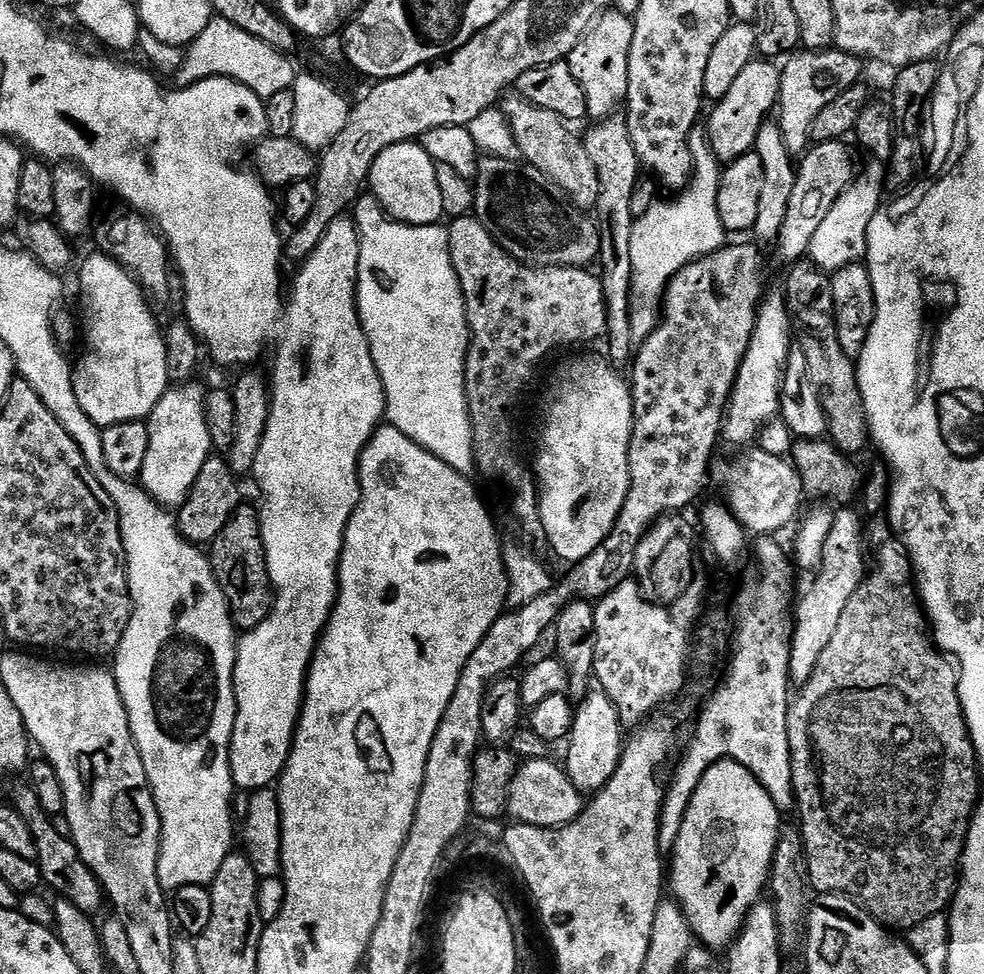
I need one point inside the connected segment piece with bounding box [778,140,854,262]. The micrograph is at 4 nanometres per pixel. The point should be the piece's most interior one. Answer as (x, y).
(825, 172)

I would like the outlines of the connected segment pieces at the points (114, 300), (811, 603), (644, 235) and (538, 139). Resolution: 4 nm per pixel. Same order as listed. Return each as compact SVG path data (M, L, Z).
M99 250L93 251L93 253L93 256L86 257L80 264L80 312L78 311L78 320L82 325L82 344L84 340L84 348L88 352L81 354L80 361L75 361L72 370L72 381L74 382L74 395L78 398L78 406L82 406L82 410L86 410L86 418L90 418L90 422L94 422L97 428L103 430L122 422L147 421L148 415L154 410L154 406L158 406L158 402L164 397L164 393L168 391L170 385L168 383L168 375L166 374L166 342L164 341L164 332L162 328L156 325L156 316L152 313L154 308L144 289L116 260L111 260L109 256L105 256Z
M848 506L841 508L844 509L833 515L830 534L827 535L826 542L822 542L822 562L819 568L815 569L813 576L816 577L813 578L812 585L801 596L799 593L794 604L788 679L796 686L804 684L810 678L810 674L814 674L814 666L818 666L818 658L822 654L822 650L826 650L830 638L834 635L836 627L838 627L838 622L842 619L842 613L845 612L846 605L849 604L850 598L854 598L854 590L858 590L858 586L864 581L866 575L864 552L860 549L864 544L864 532L860 529L860 516L856 512L851 512Z
M703 127L693 128L688 136L692 151L694 175L687 188L675 197L673 204L656 204L648 208L644 216L635 217L630 234L630 262L632 263L632 301L630 330L633 345L639 346L654 334L660 324L664 292L668 284L690 262L725 247L726 233L718 214L718 190L720 189L721 161L716 159Z
M519 94L509 95L503 104L502 112L507 119L508 129L512 132L519 155L525 156L545 176L543 179L553 189L561 188L568 195L567 203L573 209L595 209L598 198L598 174L594 174L594 162L590 162L590 154L586 154L583 139L579 135L575 136L568 129L571 127L561 120L558 114L534 106Z

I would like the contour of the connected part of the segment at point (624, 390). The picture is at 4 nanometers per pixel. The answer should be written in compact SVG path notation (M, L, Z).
M603 355L600 356L576 356L573 360L568 360L560 369L556 372L556 377L552 380L552 397L548 400L548 409L544 412L544 421L540 424L540 441L536 444L536 468L534 464L534 475L536 477L536 482L538 485L538 491L540 494L540 521L544 527L544 534L546 537L546 544L549 544L562 559L568 560L569 565L577 564L578 561L586 559L590 554L594 554L594 550L598 550L598 546L602 546L604 539L608 537L610 533L614 530L616 525L616 519L618 514L622 510L622 506L626 502L626 494L628 493L628 487L630 486L630 474L628 473L628 447L630 446L630 434L632 433L632 390L627 379L624 380L619 376L617 369L613 367L611 363Z

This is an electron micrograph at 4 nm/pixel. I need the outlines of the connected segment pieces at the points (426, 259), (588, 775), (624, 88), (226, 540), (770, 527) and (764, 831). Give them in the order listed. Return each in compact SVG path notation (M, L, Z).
M357 199L354 204L354 213L356 212L354 223L356 225L356 232L360 235L360 257L358 258L358 278L356 279L356 308L360 311L360 324L364 328L368 345L372 351L374 366L382 378L387 423L391 427L402 430L402 434L406 434L406 438L410 438L418 446L425 448L427 452L434 454L442 462L446 462L446 466L450 466L456 472L471 473L476 468L476 454L472 443L472 423L470 422L468 403L466 402L466 390L464 389L464 367L466 366L466 358L468 357L470 333L468 330L468 319L466 318L466 306L464 305L462 286L458 282L456 271L450 262L448 229L440 224L418 226L417 224L393 222L385 215L375 199L367 199Z
M589 691L574 709L576 717L566 741L568 757L562 760L562 767L581 794L595 794L604 789L610 778L614 778L614 770L618 770L620 753L626 743L626 732L620 723L616 707L604 692Z
M608 10L584 33L583 38L578 42L578 46L574 46L574 50L568 56L566 63L570 66L570 74L574 74L574 78L578 78L578 86L582 86L582 94L586 94L587 119L589 121L604 120L619 109L616 108L619 104L621 107L627 101L630 42L634 42L633 19L624 15L623 12Z
M241 506L234 510L234 514L230 514L226 526L222 526L222 534L218 534L218 538L212 540L210 559L212 573L216 575L218 586L228 600L233 625L241 633L254 630L271 614L274 599L272 579L266 562L266 550L262 542L260 513L255 507Z
M753 450L737 460L713 459L710 484L724 495L722 500L728 511L742 525L745 533L752 535L753 532L753 537L771 537L776 534L772 532L782 531L792 519L795 521L801 515L800 500L805 497L804 488L800 485L800 475L785 457Z
M729 759L720 760L702 774L702 782L698 782L698 790L694 790L694 798L686 810L682 830L678 830L678 842L670 853L670 892L672 888L675 903L683 910L693 937L705 948L727 949L739 936L748 911L761 903L760 895L763 892L765 895L769 887L772 859L780 840L780 819L780 809L746 766Z

